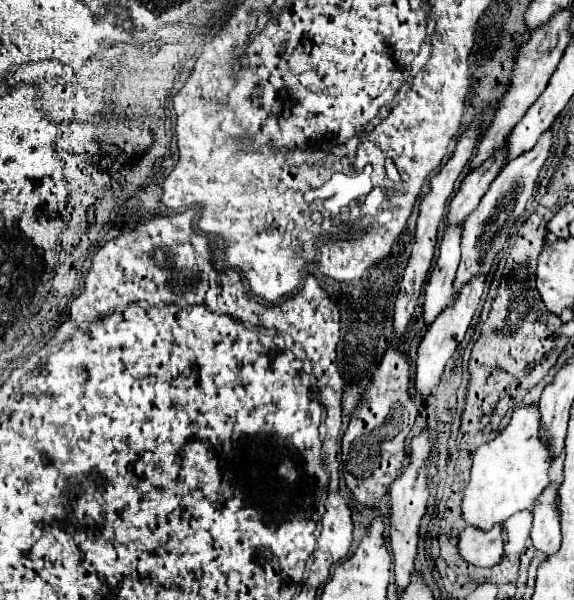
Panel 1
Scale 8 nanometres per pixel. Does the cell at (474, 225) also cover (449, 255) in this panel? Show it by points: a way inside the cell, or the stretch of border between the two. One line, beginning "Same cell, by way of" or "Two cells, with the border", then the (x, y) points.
Two cells, with the border (455, 295), (454, 284), (456, 279), (456, 272), (460, 263), (460, 244), (462, 241), (463, 223)

